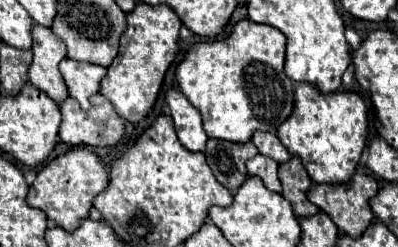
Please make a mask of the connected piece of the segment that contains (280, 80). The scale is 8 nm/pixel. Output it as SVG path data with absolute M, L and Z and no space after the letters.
M249 19L235 23L227 37L195 43L185 51L185 57L175 71L177 85L183 95L199 109L203 117L203 129L209 137L245 143L257 129L271 133L277 131L279 123L283 123L283 119L287 119L287 115L291 113L291 97L295 89L295 83L287 79L283 71L283 51L285 39L283 35L279 35L279 31L275 31L275 27L251 23Z

